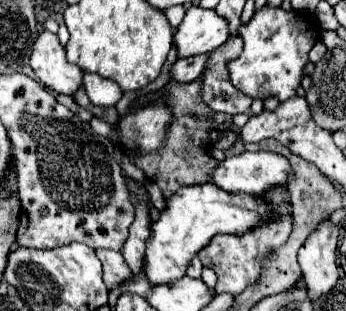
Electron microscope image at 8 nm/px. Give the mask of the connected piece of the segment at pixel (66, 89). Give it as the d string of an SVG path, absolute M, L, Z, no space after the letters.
M40 32L34 42L30 66L36 78L56 94L76 94L82 88L82 70L64 56L64 46L52 32Z

